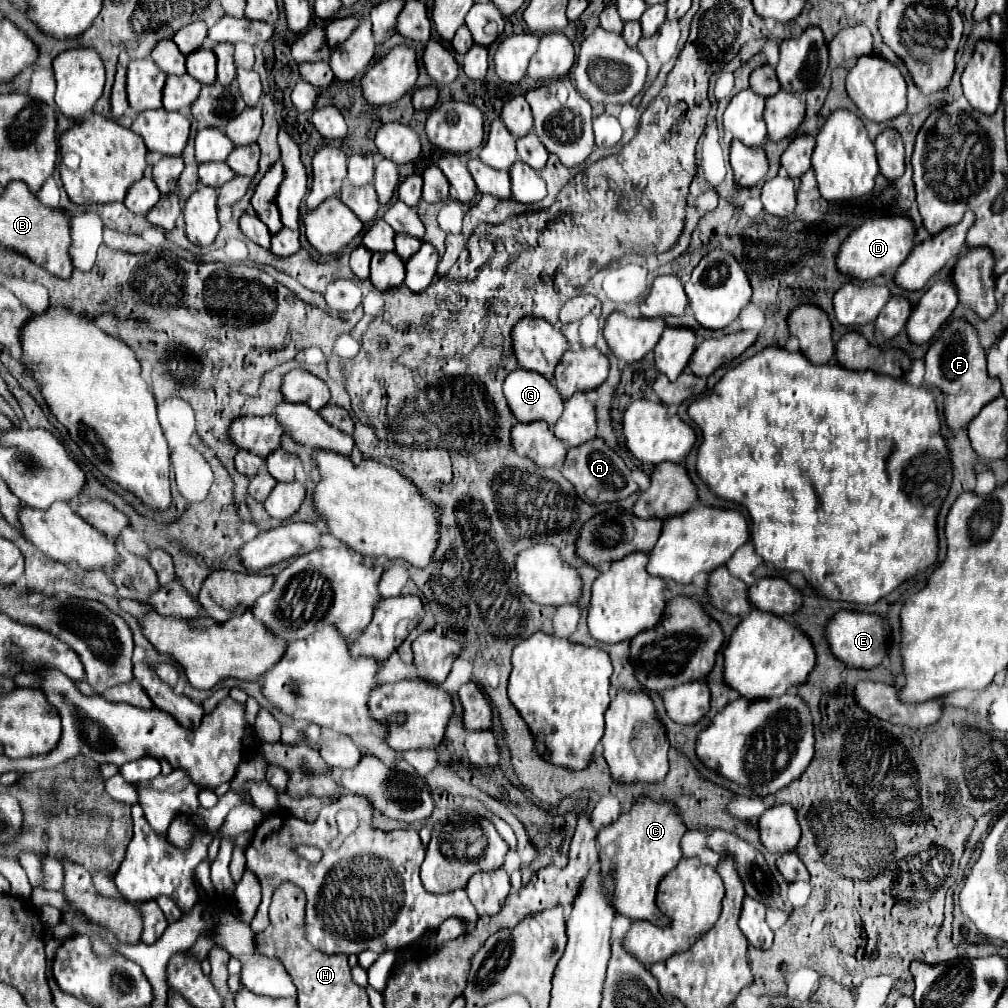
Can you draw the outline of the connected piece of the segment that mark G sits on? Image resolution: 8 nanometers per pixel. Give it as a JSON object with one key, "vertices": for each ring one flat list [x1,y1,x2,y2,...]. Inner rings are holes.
{"vertices":[[522,367,514,369,504,381,504,395,508,399,512,413,520,423,542,419,552,427,556,425,556,421,562,417,562,411,564,411,564,397,558,393,558,387,552,381,548,381,544,375,530,369,522,369]]}

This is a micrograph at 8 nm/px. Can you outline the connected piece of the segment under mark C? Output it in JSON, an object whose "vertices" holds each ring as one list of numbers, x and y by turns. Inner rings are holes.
{"vertices":[[640,797,614,823,600,829,600,865,604,873,614,877,616,891,612,903,618,913,634,921,646,919,654,925,668,923,668,919,656,907,656,887,672,869,678,867,682,859,680,839,684,833,686,825,682,815,678,815,678,809,670,805,670,801,654,801,650,797]]}

